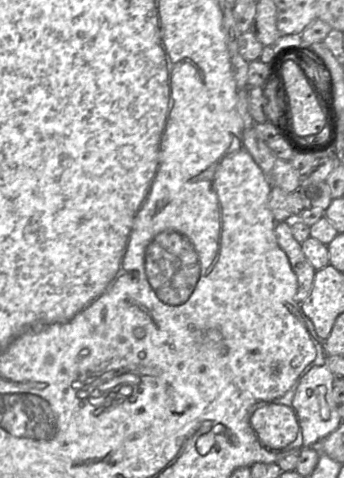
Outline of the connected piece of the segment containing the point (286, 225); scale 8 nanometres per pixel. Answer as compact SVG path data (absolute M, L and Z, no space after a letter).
M291 222L276 223L275 236L296 276L296 300L301 304L311 293L316 270L303 253L301 244L294 238L291 231Z

